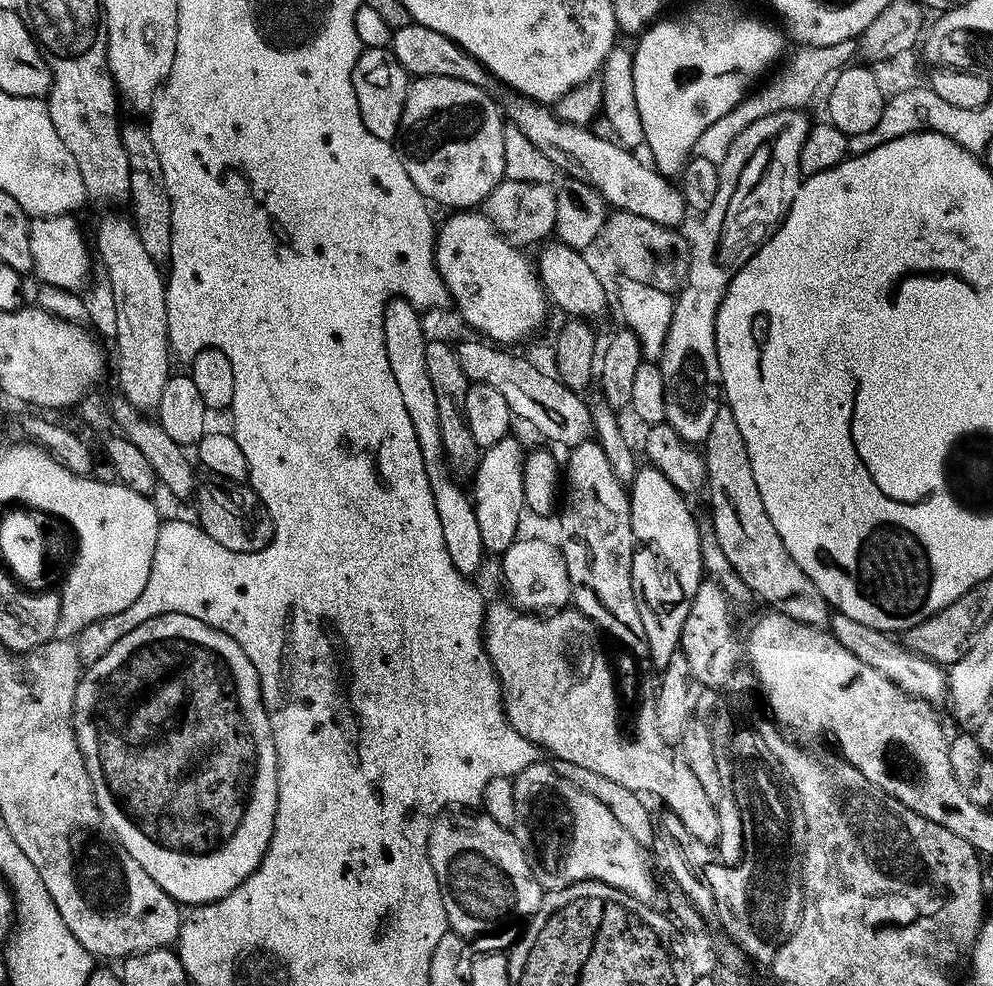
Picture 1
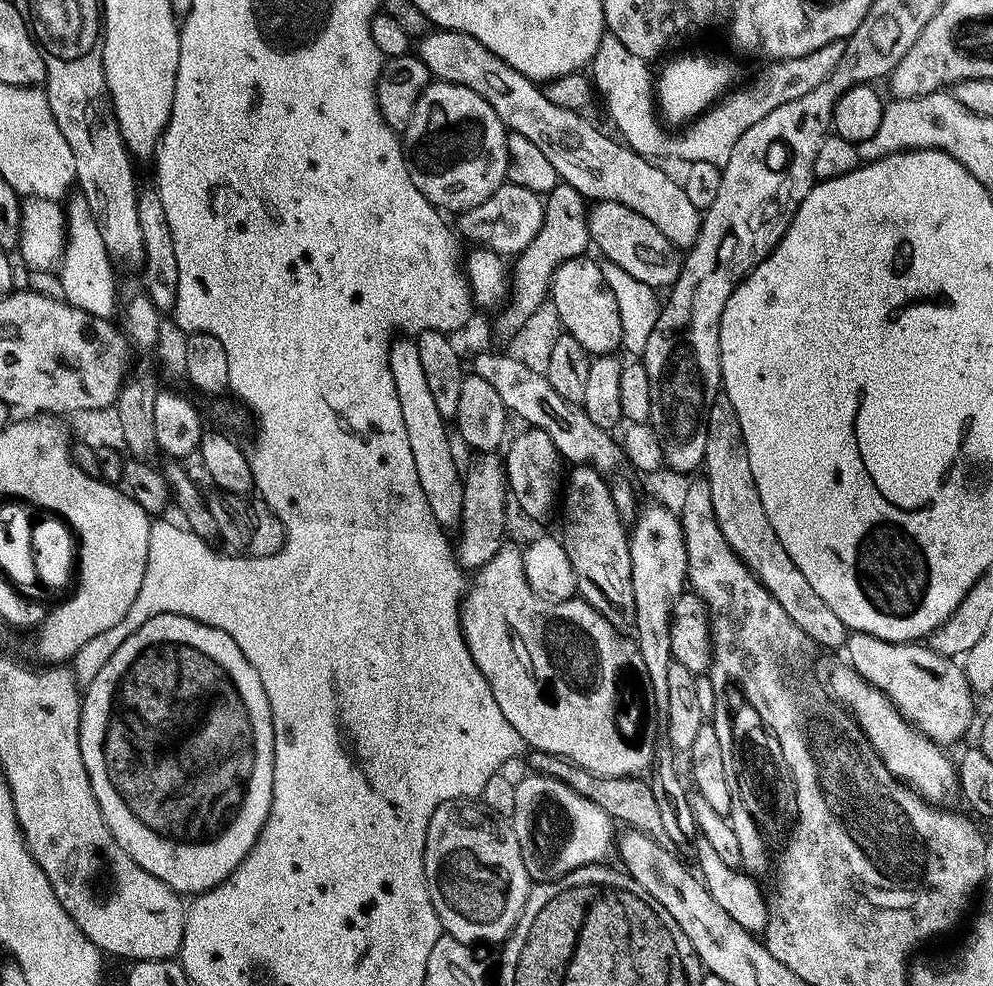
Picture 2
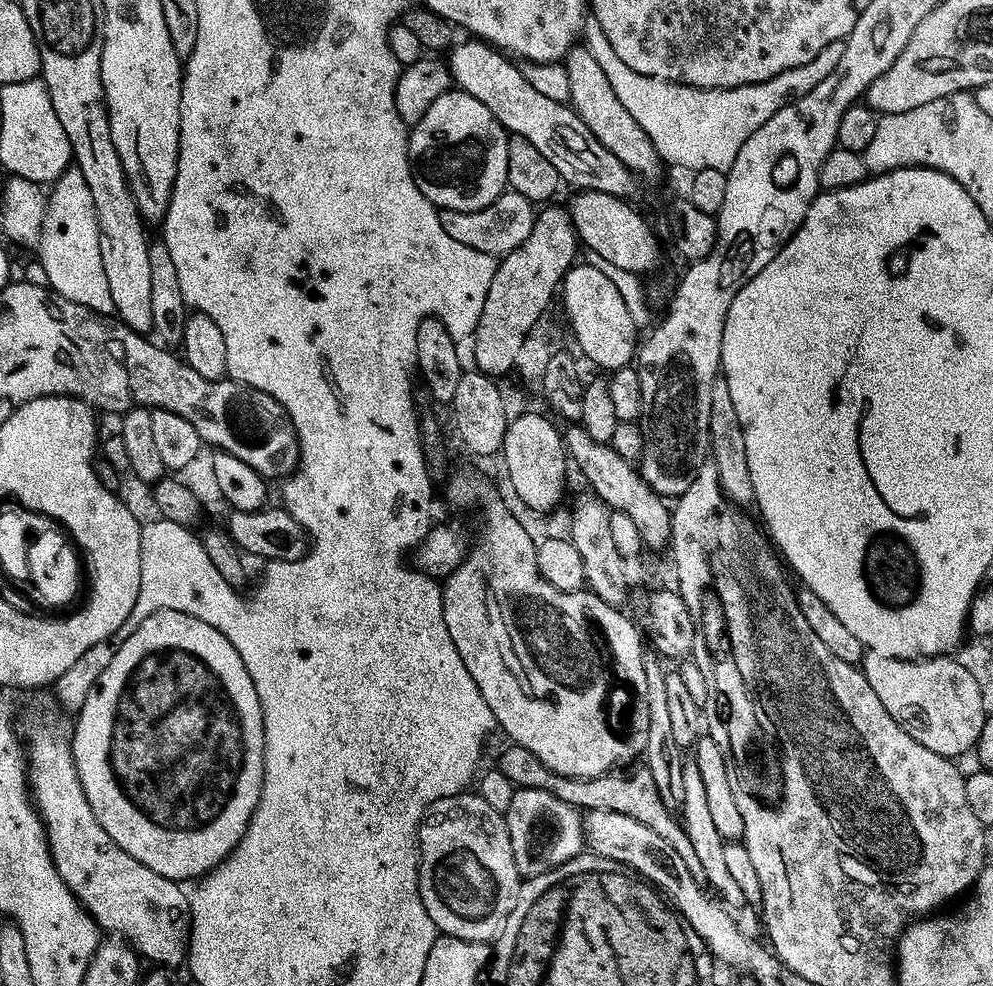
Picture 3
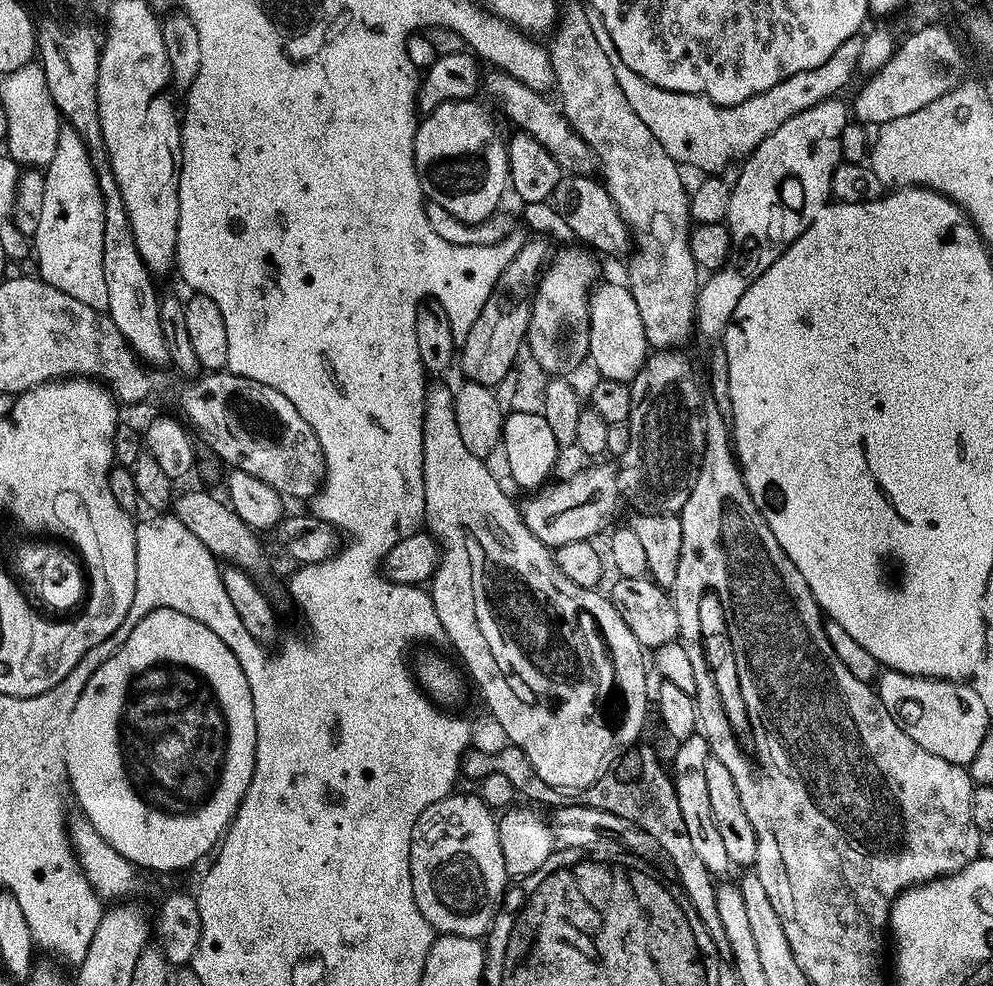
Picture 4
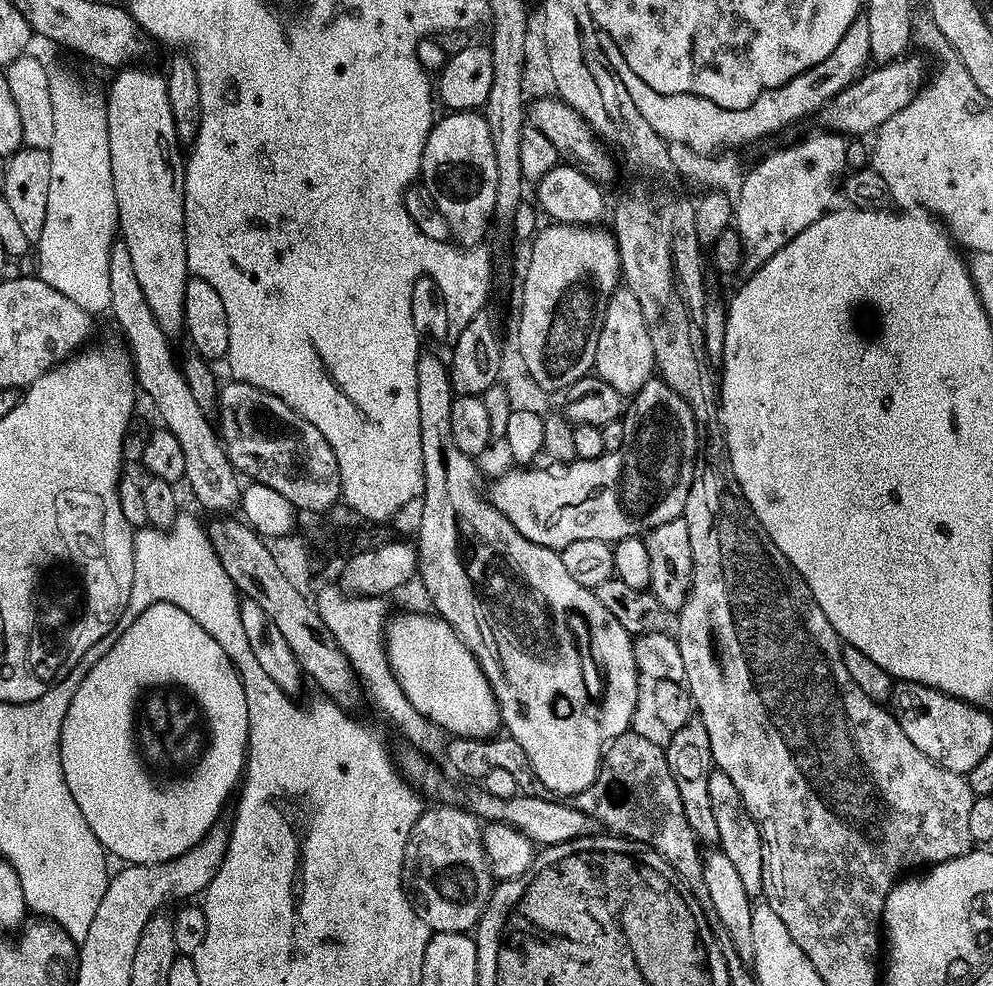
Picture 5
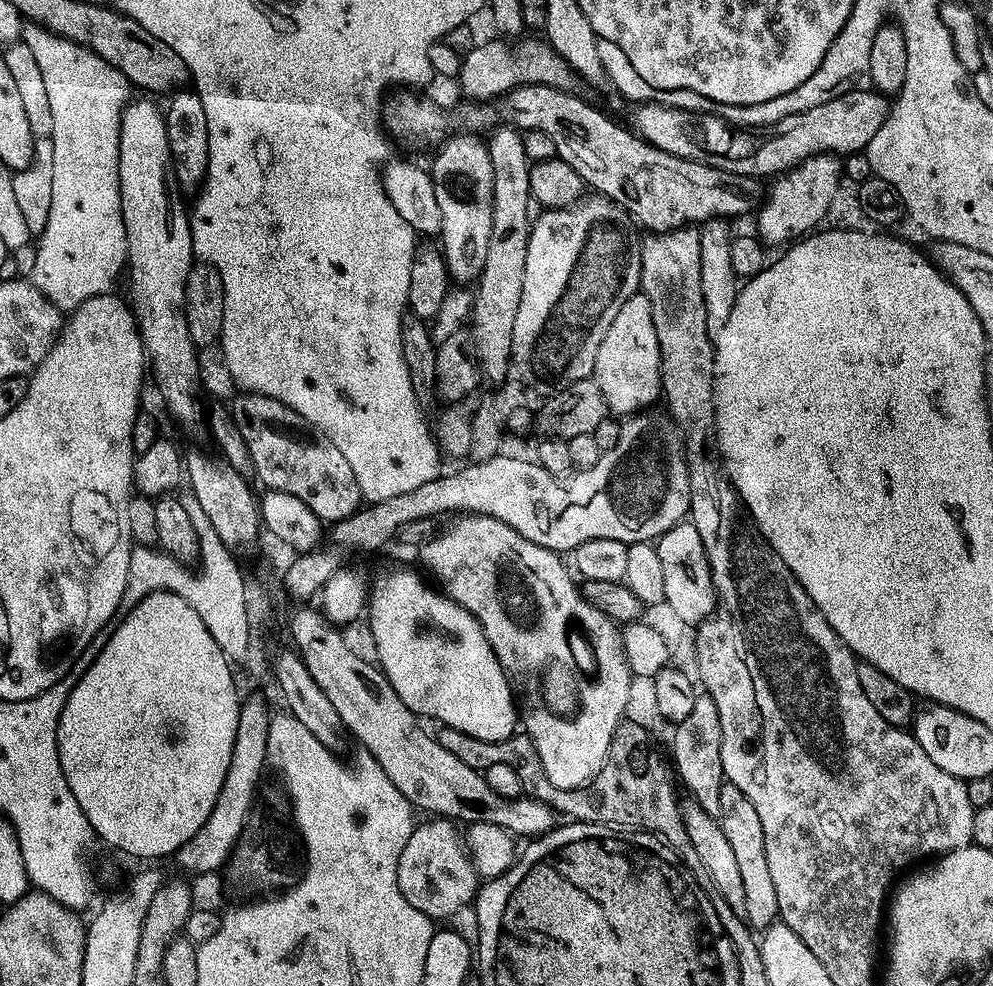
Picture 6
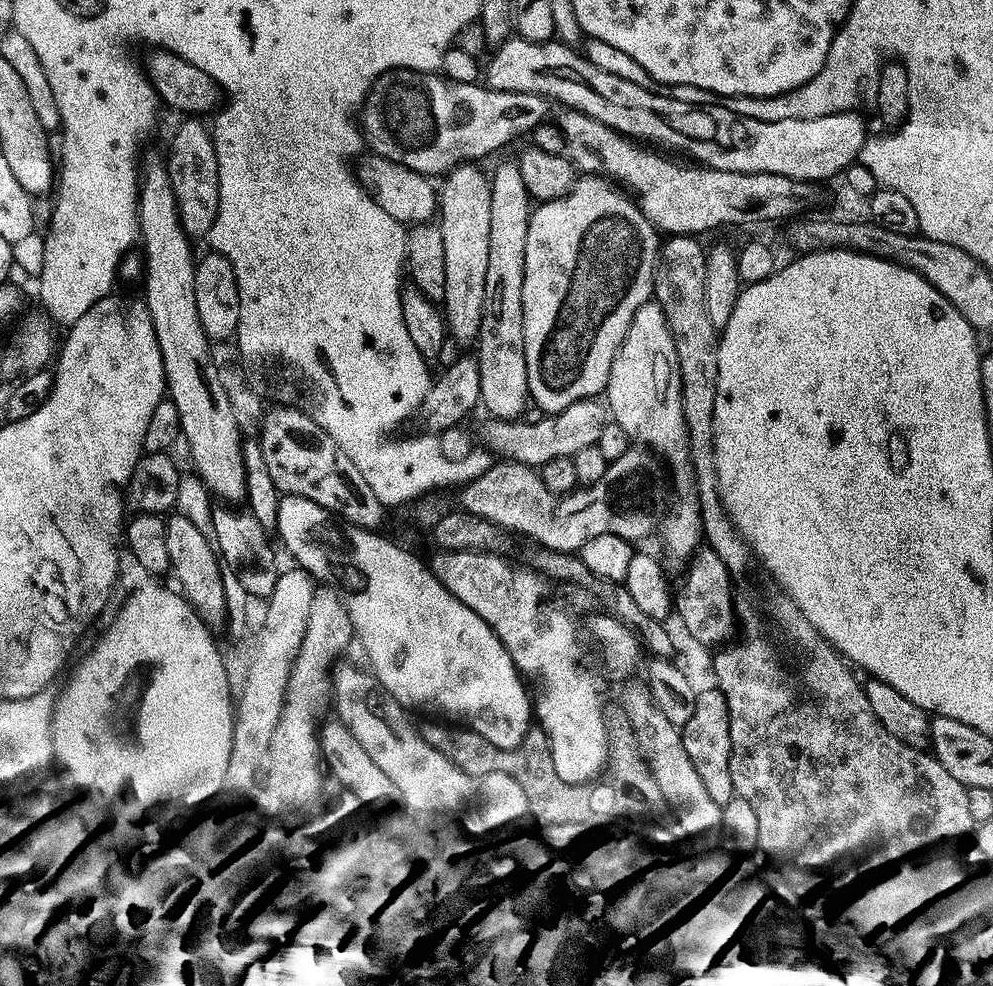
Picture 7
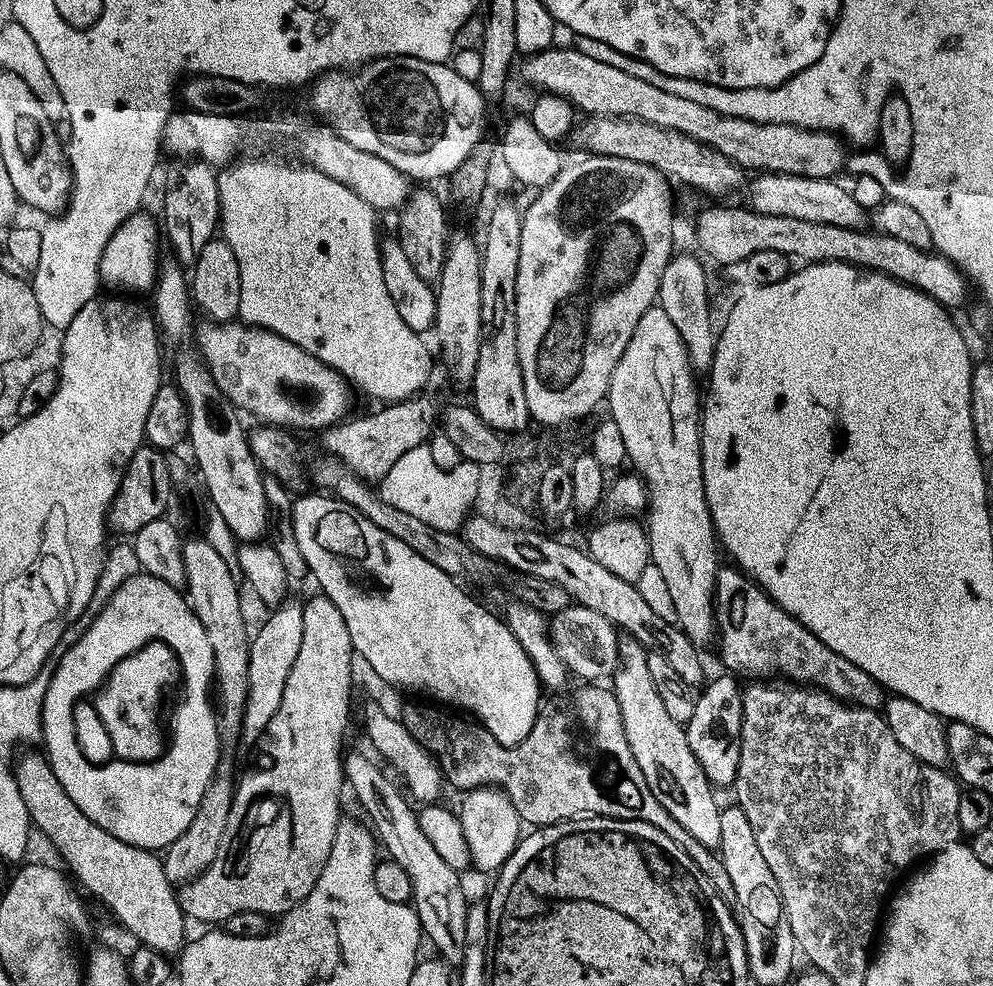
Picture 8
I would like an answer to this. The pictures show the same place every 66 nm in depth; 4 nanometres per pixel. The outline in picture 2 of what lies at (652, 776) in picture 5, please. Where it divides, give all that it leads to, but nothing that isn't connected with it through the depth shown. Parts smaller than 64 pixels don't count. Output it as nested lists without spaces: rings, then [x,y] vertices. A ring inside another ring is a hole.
[[[533,749],[528,755],[529,768],[535,775],[566,784],[576,793],[582,794],[588,800],[595,800],[603,812],[615,821],[626,822],[631,828],[636,828],[660,843],[667,841],[667,834],[661,821],[660,811],[654,799],[649,783],[641,777],[603,777],[596,776],[585,768],[579,767],[572,761],[564,760],[560,756],[549,752]]]

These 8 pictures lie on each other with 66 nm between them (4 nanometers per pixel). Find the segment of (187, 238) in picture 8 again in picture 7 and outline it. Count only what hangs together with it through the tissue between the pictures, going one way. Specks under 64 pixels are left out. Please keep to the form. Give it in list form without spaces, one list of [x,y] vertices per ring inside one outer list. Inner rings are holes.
[[[196,114],[189,115],[176,128],[176,133],[172,136],[172,141],[168,144],[168,160],[166,167],[172,193],[176,199],[176,213],[180,216],[180,224],[184,227],[184,233],[190,238],[207,237],[208,230],[216,217],[218,208],[218,158],[216,157],[216,147],[212,141],[212,133],[209,125],[203,124],[201,117]]]

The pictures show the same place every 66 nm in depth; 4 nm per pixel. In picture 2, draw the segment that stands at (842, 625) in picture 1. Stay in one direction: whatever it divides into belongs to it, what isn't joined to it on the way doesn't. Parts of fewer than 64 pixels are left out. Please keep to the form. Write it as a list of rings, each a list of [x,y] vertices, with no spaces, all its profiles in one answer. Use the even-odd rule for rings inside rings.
[[[852,632],[848,641],[844,643],[843,651],[848,652],[847,663],[866,682],[870,682],[886,698],[890,698],[892,705],[907,718],[909,724],[916,727],[917,732],[941,746],[949,746],[955,740],[960,740],[968,732],[968,727],[977,719],[976,704],[972,687],[968,685],[968,679],[963,667],[953,657],[943,656],[934,651],[924,642],[910,644],[894,644],[880,638],[874,638],[872,634],[865,632]]]

